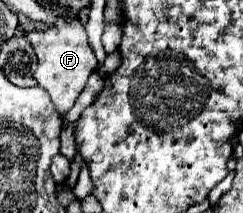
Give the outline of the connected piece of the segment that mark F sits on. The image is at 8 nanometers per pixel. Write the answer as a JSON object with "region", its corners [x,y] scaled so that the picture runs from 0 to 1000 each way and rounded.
{"region":[[[239,75],[239,103],[214,131],[103,150],[99,164],[111,188],[123,188],[123,207],[156,263],[156,319],[140,338],[140,366],[206,441],[239,535],[263,545],[305,498],[321,441],[346,423],[362,357],[403,310],[387,235],[362,197],[362,160],[337,122],[329,85],[272,94],[272,75]]]}

